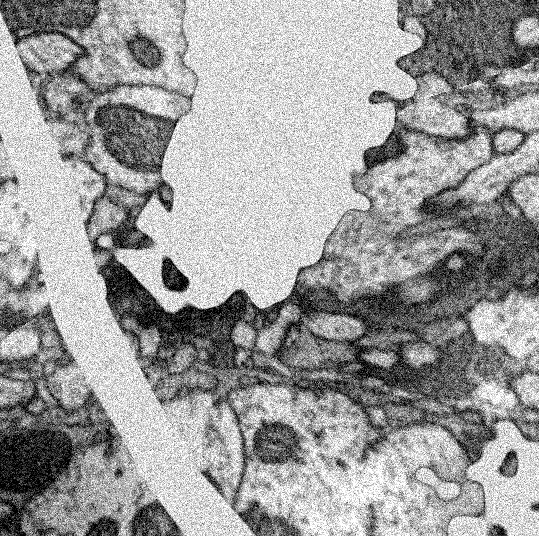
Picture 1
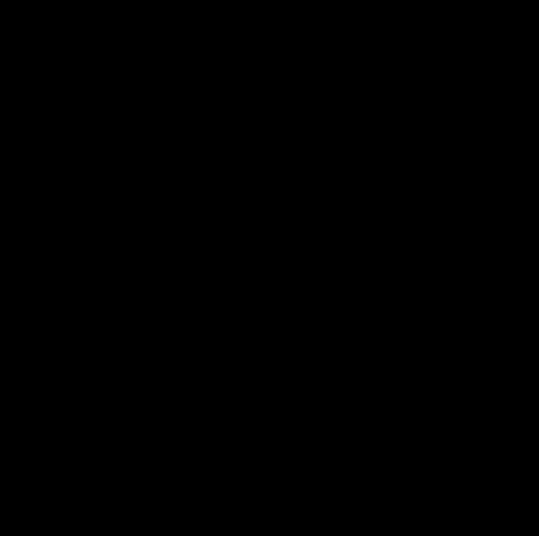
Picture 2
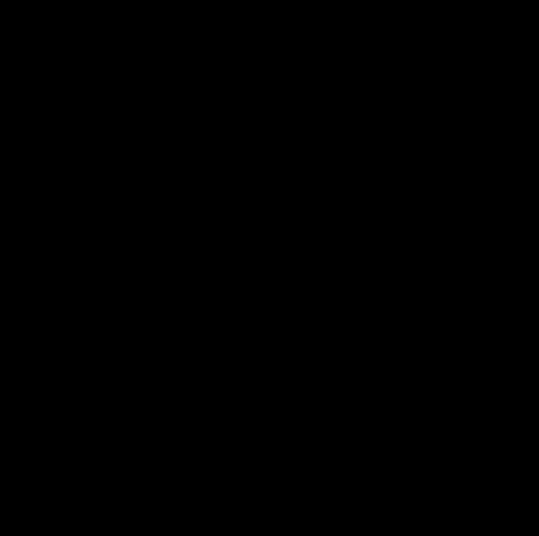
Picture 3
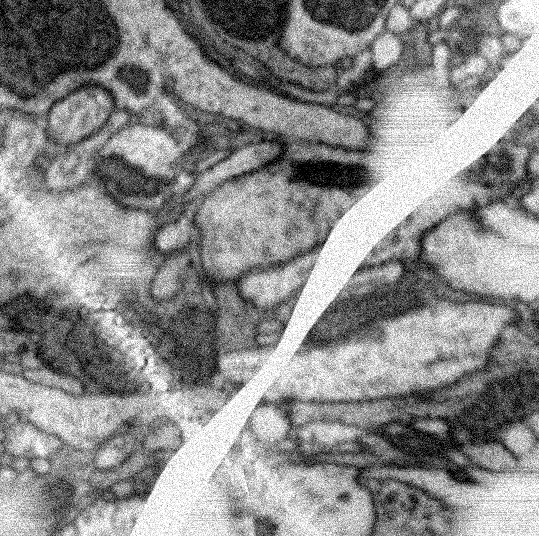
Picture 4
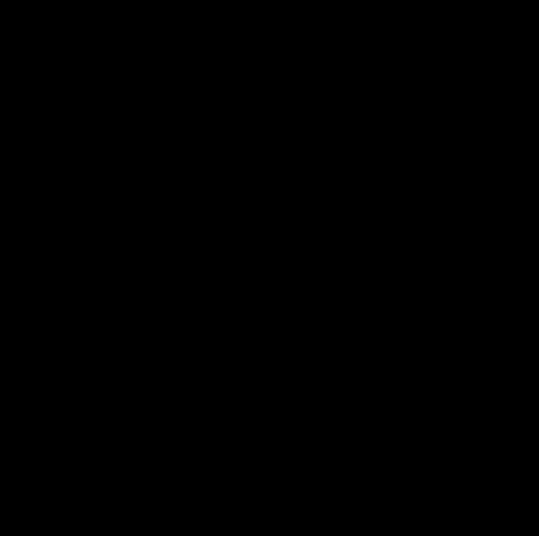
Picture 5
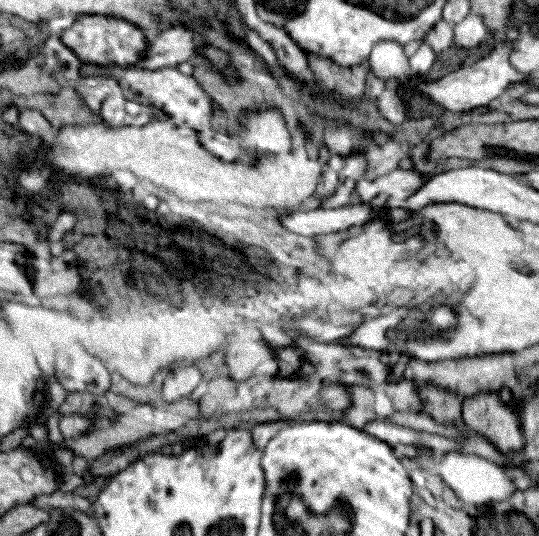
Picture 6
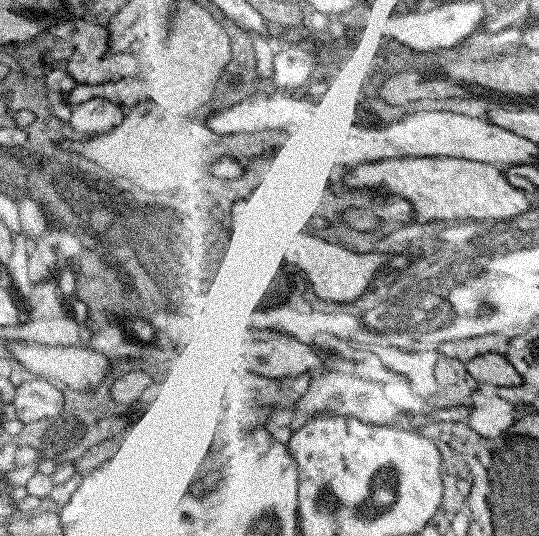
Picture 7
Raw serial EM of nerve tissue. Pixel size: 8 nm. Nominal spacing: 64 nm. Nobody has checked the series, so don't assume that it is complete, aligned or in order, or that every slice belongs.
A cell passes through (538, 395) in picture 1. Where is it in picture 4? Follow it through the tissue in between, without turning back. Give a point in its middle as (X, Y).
(498, 457)

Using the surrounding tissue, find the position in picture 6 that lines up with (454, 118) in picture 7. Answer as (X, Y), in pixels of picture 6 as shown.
(464, 171)

